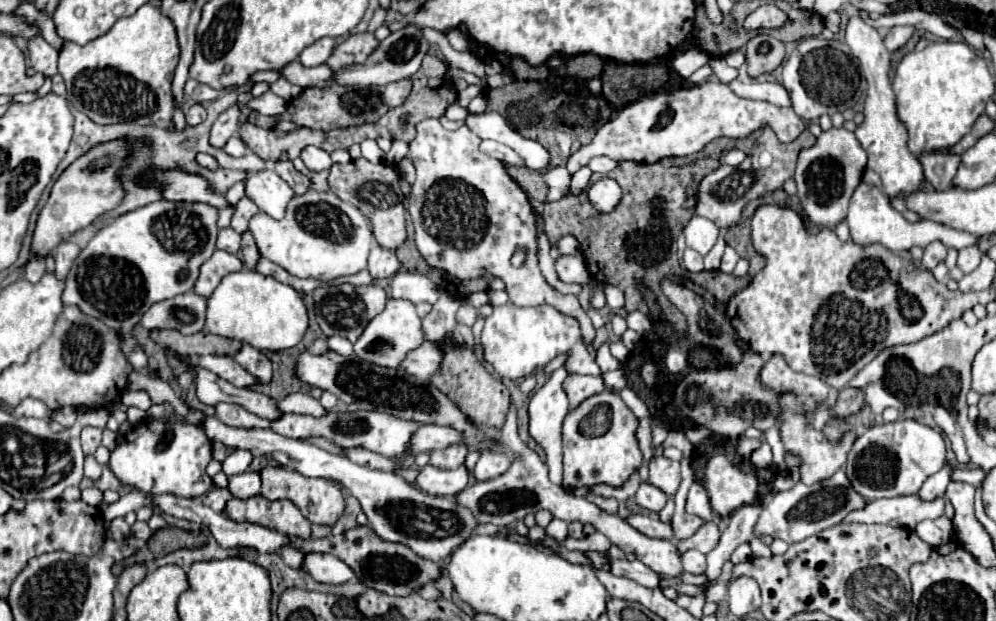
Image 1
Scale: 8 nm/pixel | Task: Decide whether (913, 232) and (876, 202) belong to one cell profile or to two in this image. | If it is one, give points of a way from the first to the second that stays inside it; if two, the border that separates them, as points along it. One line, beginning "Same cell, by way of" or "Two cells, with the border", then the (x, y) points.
Same cell, by way of (893, 222)

